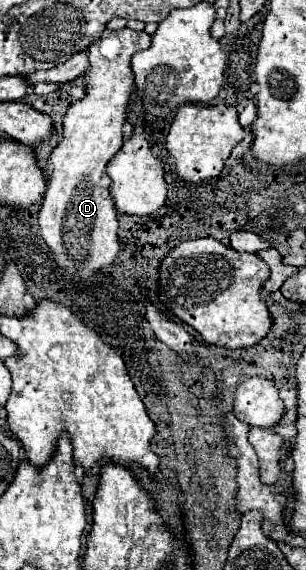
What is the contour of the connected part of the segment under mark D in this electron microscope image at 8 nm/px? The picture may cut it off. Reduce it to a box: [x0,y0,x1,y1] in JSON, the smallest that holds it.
[39,28,151,278]

